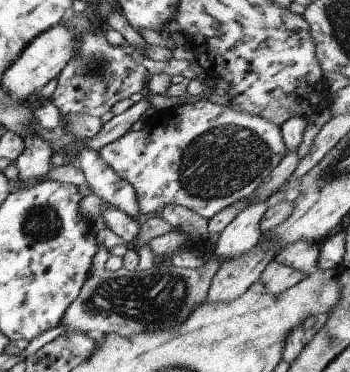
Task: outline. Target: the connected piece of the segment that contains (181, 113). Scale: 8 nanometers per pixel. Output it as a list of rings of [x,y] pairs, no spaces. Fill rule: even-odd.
[[[201,99],[156,111],[141,130],[103,146],[98,158],[134,187],[141,213],[179,205],[209,221],[224,208],[248,199],[287,151],[280,126]]]

